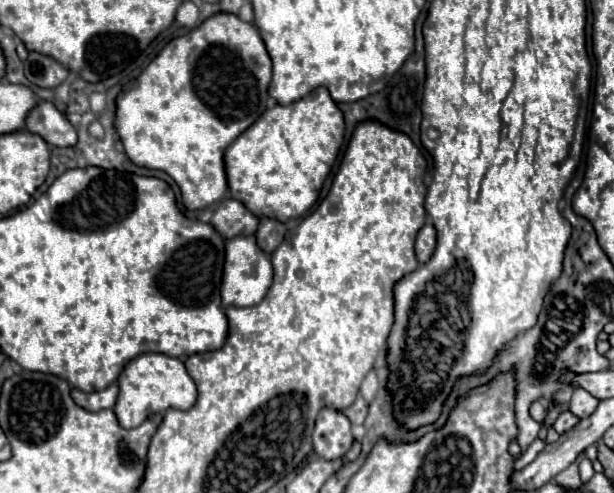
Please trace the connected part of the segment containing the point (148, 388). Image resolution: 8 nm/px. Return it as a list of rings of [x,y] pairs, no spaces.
[[[141,354],[127,362],[123,372],[119,374],[119,398],[113,408],[121,428],[135,428],[151,414],[165,412],[167,408],[189,410],[197,400],[197,386],[193,378],[187,374],[185,364],[179,358],[171,358],[165,354]]]

